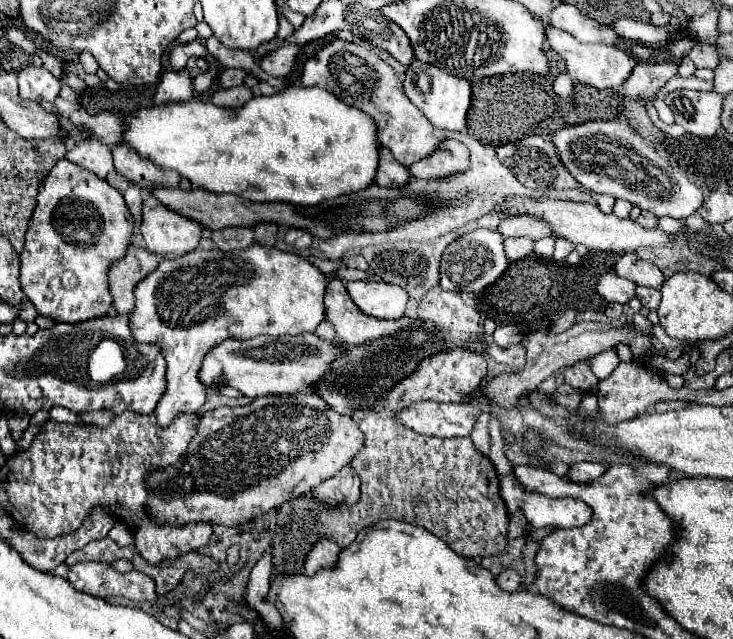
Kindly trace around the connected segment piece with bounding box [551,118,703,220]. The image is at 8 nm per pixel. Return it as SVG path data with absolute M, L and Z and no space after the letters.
M615 118L565 126L557 130L551 140L559 152L559 160L563 160L563 166L571 176L595 194L611 194L613 198L629 200L655 216L671 216L679 220L691 216L703 204L703 190L649 140L643 140L643 136L639 136L627 122Z

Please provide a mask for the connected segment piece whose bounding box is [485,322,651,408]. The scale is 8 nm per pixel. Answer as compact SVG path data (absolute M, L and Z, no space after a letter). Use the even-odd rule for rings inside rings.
M581 322L581 324L573 324L569 330L565 330L561 334L553 334L553 332L529 334L521 340L521 344L527 350L525 370L519 374L501 374L501 376L493 378L491 382L485 384L485 396L489 398L491 404L499 404L503 408L513 408L513 406L517 406L519 396L537 390L537 386L553 372L557 372L565 366L571 366L579 360L587 360L587 356L595 356L597 352L615 348L619 342L629 342L633 358L643 358L645 352L647 354L651 352L649 340L645 336L641 336L633 326L607 326L601 322Z

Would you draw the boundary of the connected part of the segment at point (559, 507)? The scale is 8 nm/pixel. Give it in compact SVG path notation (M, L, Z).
M515 476L501 478L501 496L507 504L509 514L517 508L525 512L527 522L533 528L557 526L557 528L573 528L585 526L591 520L591 508L577 498L547 498L543 494L523 492Z

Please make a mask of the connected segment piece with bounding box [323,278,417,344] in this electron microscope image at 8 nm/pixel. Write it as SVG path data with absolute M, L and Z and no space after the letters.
M331 278L327 282L327 292L325 292L325 320L329 320L337 332L337 340L345 342L345 344L363 344L363 342L369 342L369 340L375 340L375 338L385 338L385 336L393 336L393 334L401 334L405 332L407 328L415 328L417 326L417 320L411 320L411 318L399 318L399 320L377 320L377 318L371 318L367 314L363 314L353 302L351 298L347 296L347 290L345 290L345 284L339 280L339 278Z

